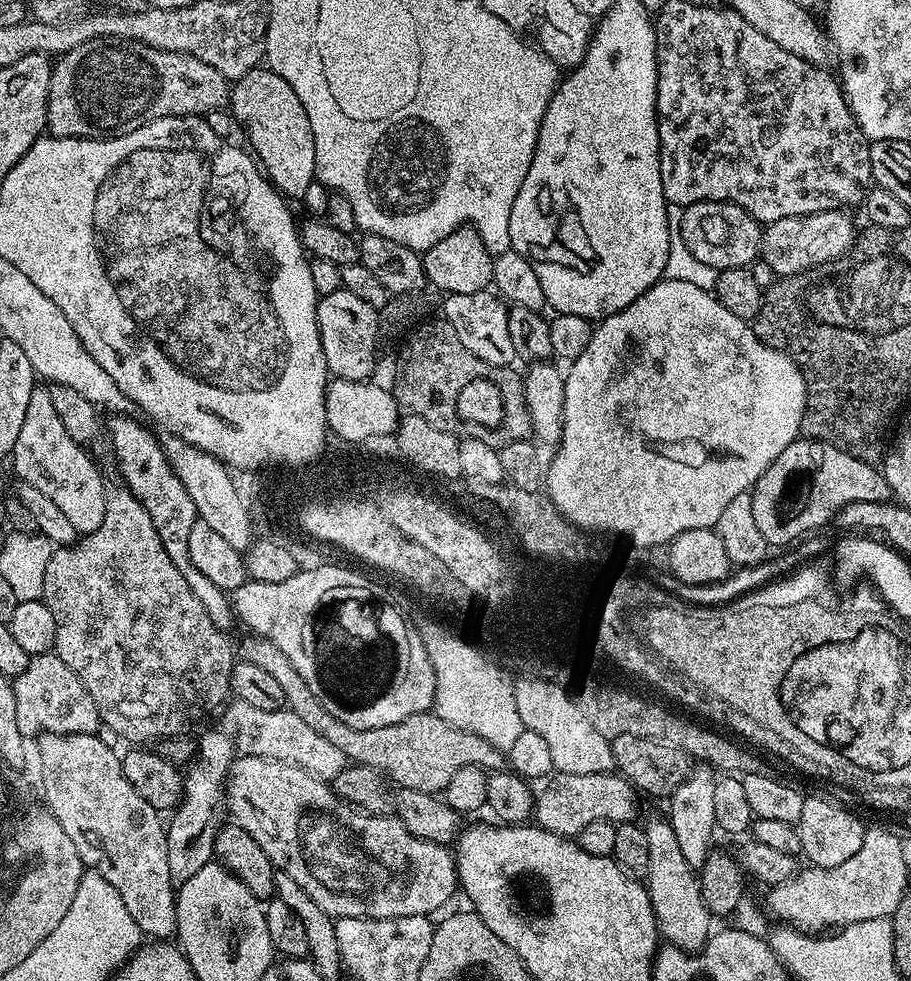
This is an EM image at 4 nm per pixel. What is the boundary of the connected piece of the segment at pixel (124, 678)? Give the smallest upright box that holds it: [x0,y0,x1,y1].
[41,487,234,742]

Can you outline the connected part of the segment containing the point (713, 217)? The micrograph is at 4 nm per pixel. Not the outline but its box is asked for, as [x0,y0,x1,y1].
[680,200,762,270]

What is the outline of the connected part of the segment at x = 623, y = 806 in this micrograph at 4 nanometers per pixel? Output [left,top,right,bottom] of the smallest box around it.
[534,771,637,837]

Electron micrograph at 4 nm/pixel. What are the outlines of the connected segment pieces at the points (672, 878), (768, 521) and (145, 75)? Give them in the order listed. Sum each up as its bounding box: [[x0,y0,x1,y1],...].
[[646,819,714,952],[750,438,890,546],[47,36,230,140]]

